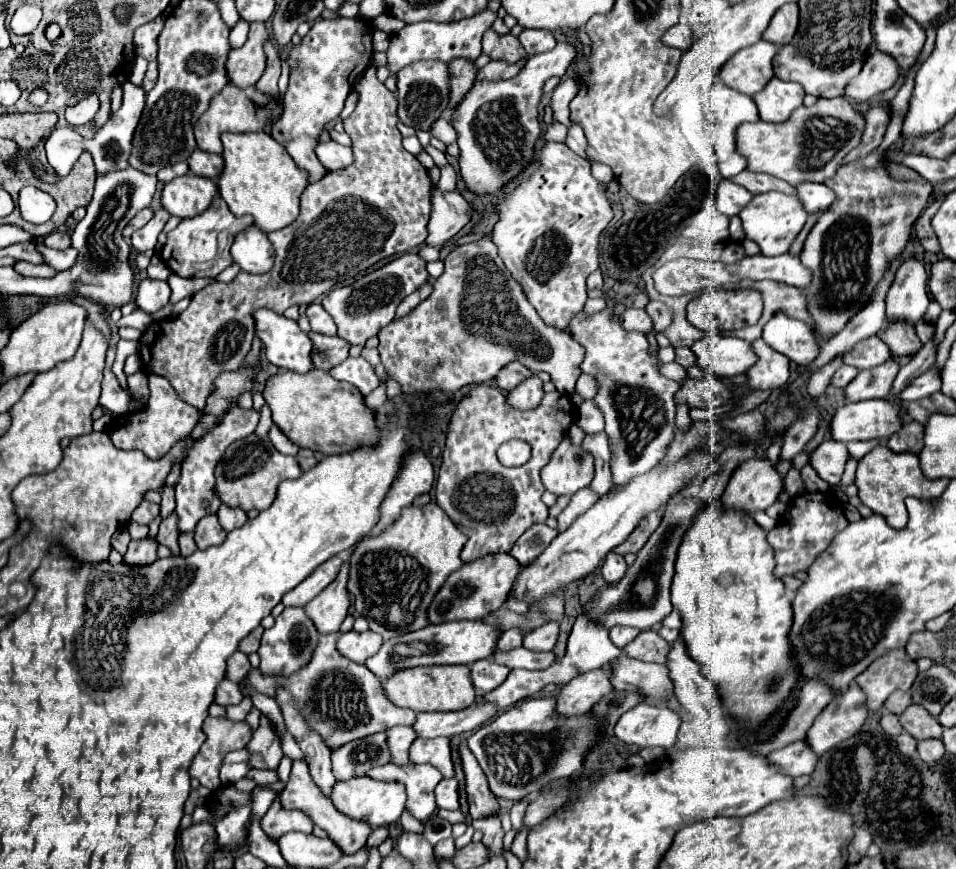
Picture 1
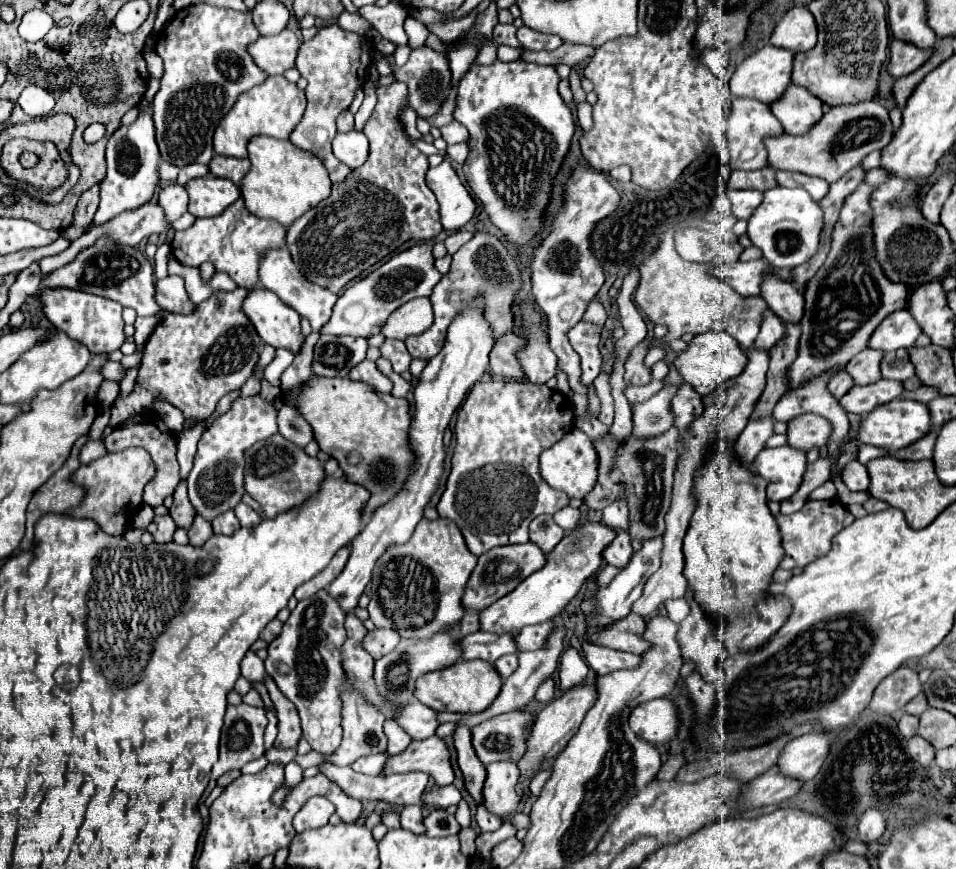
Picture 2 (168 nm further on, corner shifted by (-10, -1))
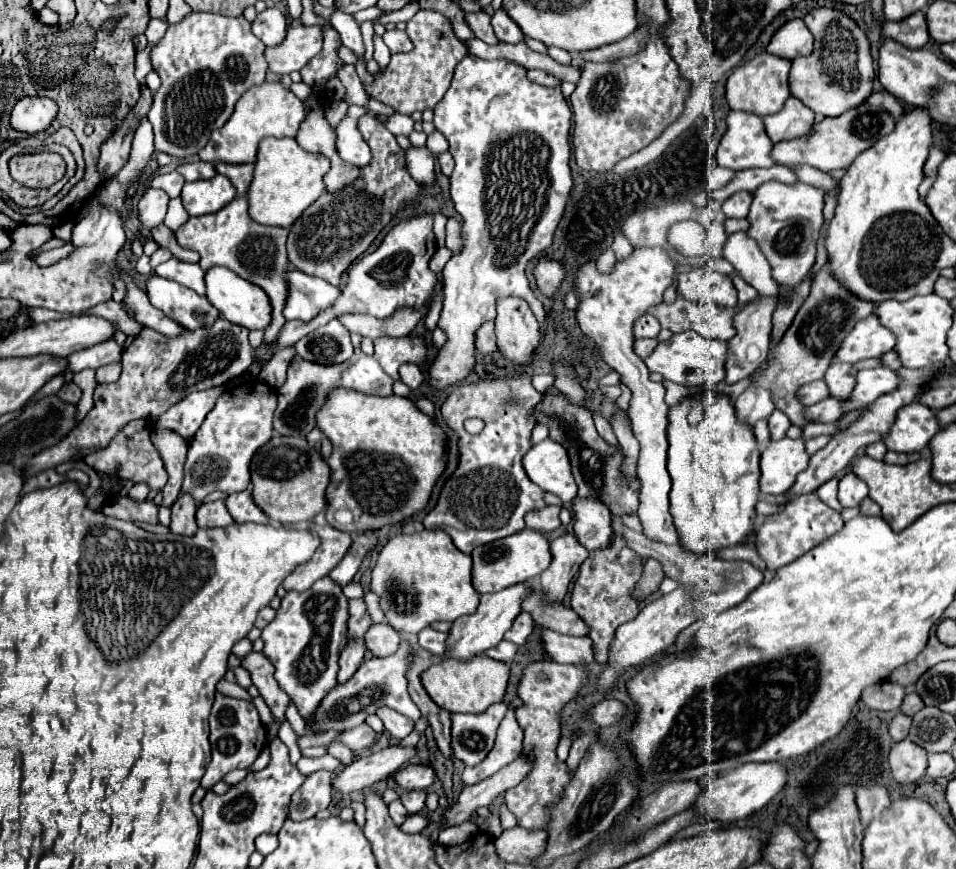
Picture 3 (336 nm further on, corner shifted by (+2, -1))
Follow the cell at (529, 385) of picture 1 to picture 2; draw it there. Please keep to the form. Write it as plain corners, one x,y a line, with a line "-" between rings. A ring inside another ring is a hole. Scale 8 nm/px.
522,299
522,335
526,337
526,349
518,353
528,383
544,385
556,371
556,355
548,349
548,335
540,329
540,317
532,305

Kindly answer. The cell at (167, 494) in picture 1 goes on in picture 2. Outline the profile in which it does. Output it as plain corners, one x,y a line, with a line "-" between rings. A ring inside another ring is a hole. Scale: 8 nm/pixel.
196,421
196,425
184,431
178,437
178,463
180,463
180,479
184,481
192,471
192,459
196,453
196,443
200,441
204,431
204,421

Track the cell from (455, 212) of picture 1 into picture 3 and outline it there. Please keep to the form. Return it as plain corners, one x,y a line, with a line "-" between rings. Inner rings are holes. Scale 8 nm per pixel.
426,147
406,149
406,167
414,181
422,185
434,185
434,155

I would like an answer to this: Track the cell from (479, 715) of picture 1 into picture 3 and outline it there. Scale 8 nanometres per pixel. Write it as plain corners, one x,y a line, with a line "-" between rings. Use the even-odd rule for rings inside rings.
380,707
376,709
376,715
382,719
386,731
390,731
390,735
394,739
404,739
412,729
414,729
414,721
404,717
402,713
390,709
390,707

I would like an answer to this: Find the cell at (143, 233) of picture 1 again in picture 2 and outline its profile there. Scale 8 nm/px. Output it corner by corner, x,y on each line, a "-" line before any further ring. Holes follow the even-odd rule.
166,185
160,191
160,207
164,209
168,223
172,223
180,215
184,215
186,207
188,207
188,195
184,193
184,187
182,185

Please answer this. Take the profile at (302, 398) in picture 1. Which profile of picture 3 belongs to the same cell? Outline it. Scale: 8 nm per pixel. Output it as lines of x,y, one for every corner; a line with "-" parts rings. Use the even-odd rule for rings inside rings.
344,387
334,389
324,409
320,409
318,427
334,445
328,457
332,479
328,485
326,521
346,533
376,531
412,519
428,505
434,485
448,465
444,429
432,417
418,411
408,397
368,397

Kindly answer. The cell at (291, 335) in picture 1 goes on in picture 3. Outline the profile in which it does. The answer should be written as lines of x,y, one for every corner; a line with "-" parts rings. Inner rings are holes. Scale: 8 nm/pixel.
218,265
206,271
204,283
206,283
206,297
208,297
208,301
212,305
216,305
216,309
220,309
222,315
230,323
242,325
246,329
266,329
268,327
268,323
272,319
272,307
270,307
268,295
264,295
260,287
256,287
250,281
238,277
230,269
218,267

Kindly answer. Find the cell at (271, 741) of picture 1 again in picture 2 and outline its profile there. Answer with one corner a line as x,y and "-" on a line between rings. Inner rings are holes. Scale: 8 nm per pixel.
266,677
266,689
270,693
270,699
276,707
276,717
278,717
278,737
274,747
276,749
296,749
302,733
300,733
300,719
296,713
296,707
292,705
292,701
288,701
280,689
276,689
276,683

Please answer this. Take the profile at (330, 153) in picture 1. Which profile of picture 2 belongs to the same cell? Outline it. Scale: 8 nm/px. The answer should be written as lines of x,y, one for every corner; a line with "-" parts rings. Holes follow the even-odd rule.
337,133
332,141
332,151
340,163
350,169
360,167
369,155
369,141
362,133

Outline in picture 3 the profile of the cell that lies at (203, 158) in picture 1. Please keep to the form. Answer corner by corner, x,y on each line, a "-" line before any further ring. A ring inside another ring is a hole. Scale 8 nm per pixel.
216,163
216,171
226,175
232,185
238,189
240,197
246,197
248,185
252,183
254,175
254,165
228,165
228,163

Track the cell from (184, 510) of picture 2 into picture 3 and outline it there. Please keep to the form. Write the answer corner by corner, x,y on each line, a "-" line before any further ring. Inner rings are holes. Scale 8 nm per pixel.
154,429
152,443
156,445
160,457
164,459
164,465
170,477
166,487
162,489
162,495
164,495
162,505
170,507
172,501
176,501
176,497
180,495
180,487
184,481
184,461
186,461
188,441
170,429

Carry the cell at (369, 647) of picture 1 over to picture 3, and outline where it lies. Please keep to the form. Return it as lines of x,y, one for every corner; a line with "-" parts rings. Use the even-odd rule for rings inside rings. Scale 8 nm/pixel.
388,623
372,625
364,635
364,639
366,639
368,651
372,651
376,657
392,655
400,645
400,635

